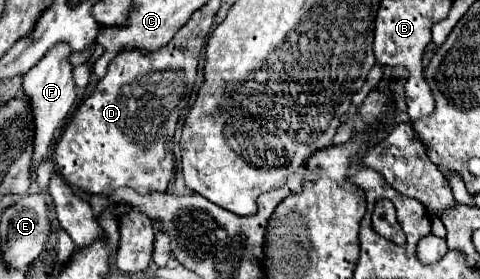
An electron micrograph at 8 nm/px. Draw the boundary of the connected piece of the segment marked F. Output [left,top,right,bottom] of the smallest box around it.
[23,44,75,168]

